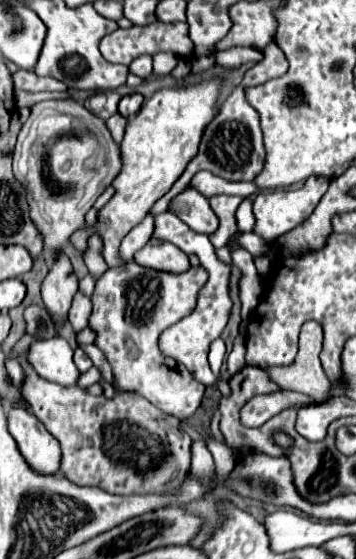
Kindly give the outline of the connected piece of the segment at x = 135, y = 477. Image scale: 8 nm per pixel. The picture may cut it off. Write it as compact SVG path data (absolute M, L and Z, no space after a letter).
M21 359L21 365L25 367L25 385L23 385L23 397L29 401L31 411L35 417L57 437L63 449L63 461L61 461L61 475L67 477L75 485L95 485L107 493L113 495L135 495L135 493L173 493L185 475L189 473L191 465L191 437L187 431L179 425L179 421L173 415L167 415L159 409L155 409L145 397L137 393L125 393L117 395L115 399L107 397L95 397L87 393L85 389L79 389L77 385L63 387L49 383L41 379L27 359Z

